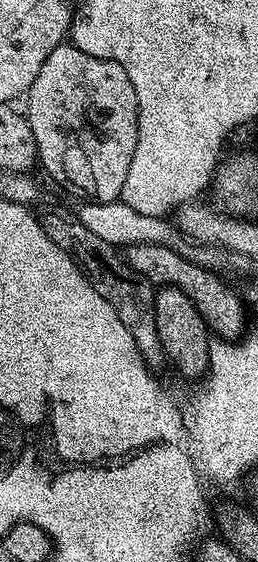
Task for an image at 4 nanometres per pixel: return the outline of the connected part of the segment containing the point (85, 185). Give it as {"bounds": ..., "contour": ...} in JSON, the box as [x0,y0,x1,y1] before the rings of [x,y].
{"bounds":[24,43,138,201],"contour":[[[63,43],[44,59],[36,83],[24,98],[24,116],[36,135],[38,160],[56,180],[91,201],[121,198],[138,139],[136,91],[128,72],[115,61],[100,59]]]}

